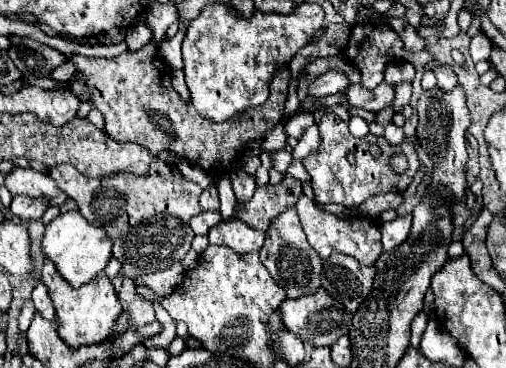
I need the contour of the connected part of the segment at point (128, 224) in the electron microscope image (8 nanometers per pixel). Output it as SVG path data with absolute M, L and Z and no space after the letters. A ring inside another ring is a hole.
M153 158L147 176L121 172L109 178L87 178L73 166L59 164L49 170L49 176L79 204L87 222L103 228L113 240L111 254L121 262L121 276L135 280L141 274L165 270L189 252L195 236L189 220L201 212L199 196L203 190L185 180L175 166Z

